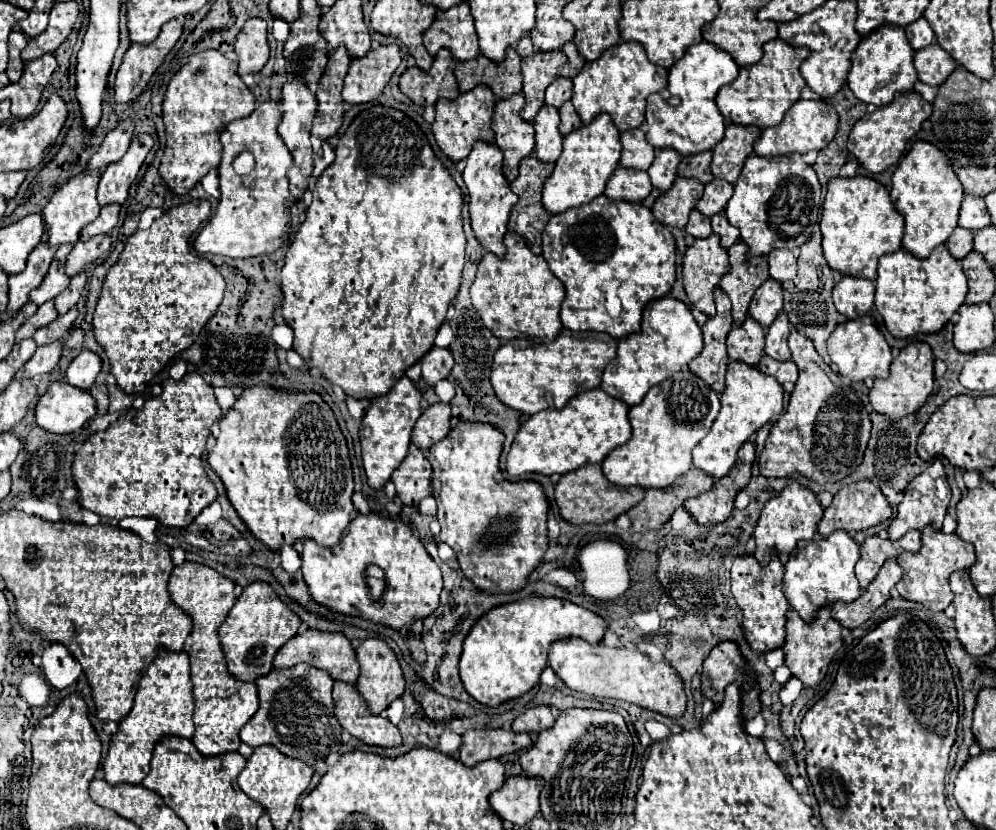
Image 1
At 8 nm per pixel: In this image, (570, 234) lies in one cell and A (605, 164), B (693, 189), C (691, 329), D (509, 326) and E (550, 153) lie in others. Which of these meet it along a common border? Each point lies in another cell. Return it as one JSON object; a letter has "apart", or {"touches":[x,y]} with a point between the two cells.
{"A":{"touches":[577,207]},"B":{"touches":[657,220]},"C":{"touches":[641,317]},"D":{"touches":[563,287]},"E":"apart"}

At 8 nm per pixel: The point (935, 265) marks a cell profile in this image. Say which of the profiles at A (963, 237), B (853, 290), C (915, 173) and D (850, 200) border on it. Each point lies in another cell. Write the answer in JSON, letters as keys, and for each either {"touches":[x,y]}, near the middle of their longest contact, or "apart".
{"A":{"touches":[951,254]},"B":{"touches":[874,293]},"C":{"touches":[919,256]},"D":{"touches":[878,261]}}

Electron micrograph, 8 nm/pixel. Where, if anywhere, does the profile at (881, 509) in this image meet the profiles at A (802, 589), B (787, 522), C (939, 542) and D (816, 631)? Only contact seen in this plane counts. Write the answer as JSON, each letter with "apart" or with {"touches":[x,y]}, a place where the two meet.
{"A":{"touches":[835,531]},"B":{"touches":[819,522]},"C":"apart","D":"apart"}

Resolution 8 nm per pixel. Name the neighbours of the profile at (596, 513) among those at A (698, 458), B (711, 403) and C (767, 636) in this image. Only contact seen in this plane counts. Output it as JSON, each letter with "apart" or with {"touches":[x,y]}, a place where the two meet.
{"A":"apart","B":{"touches":[618,485]},"C":"apart"}

